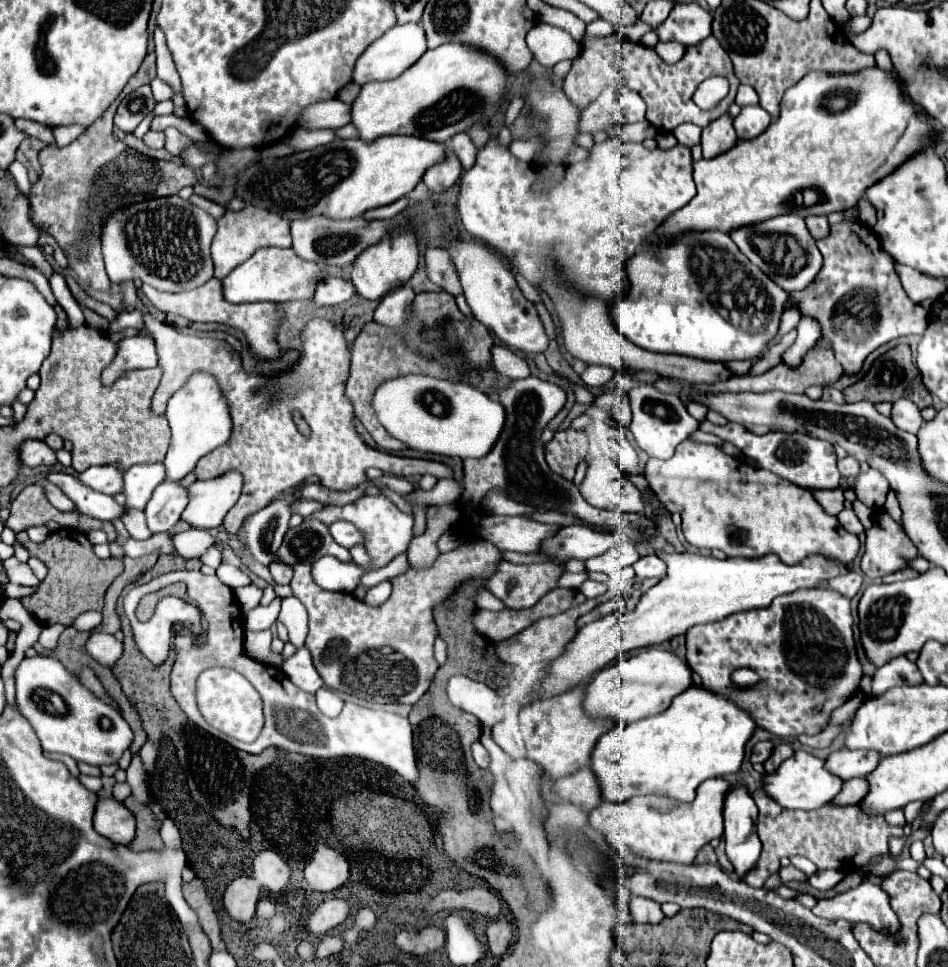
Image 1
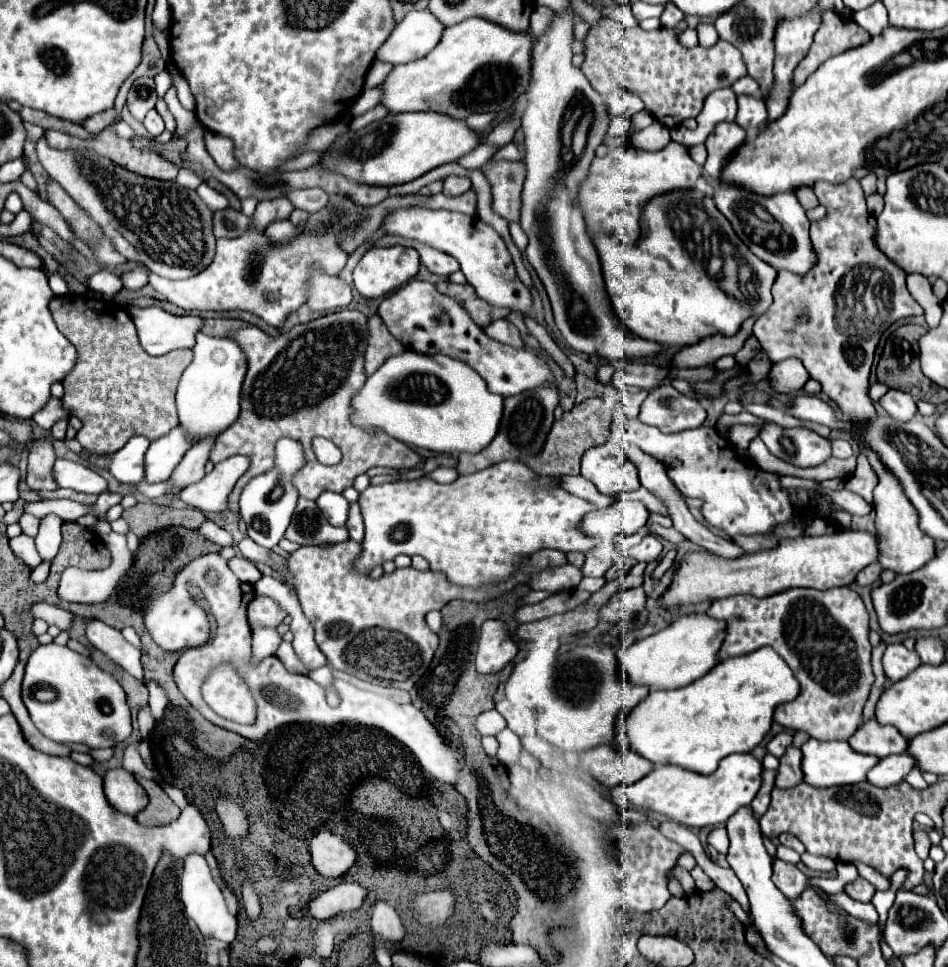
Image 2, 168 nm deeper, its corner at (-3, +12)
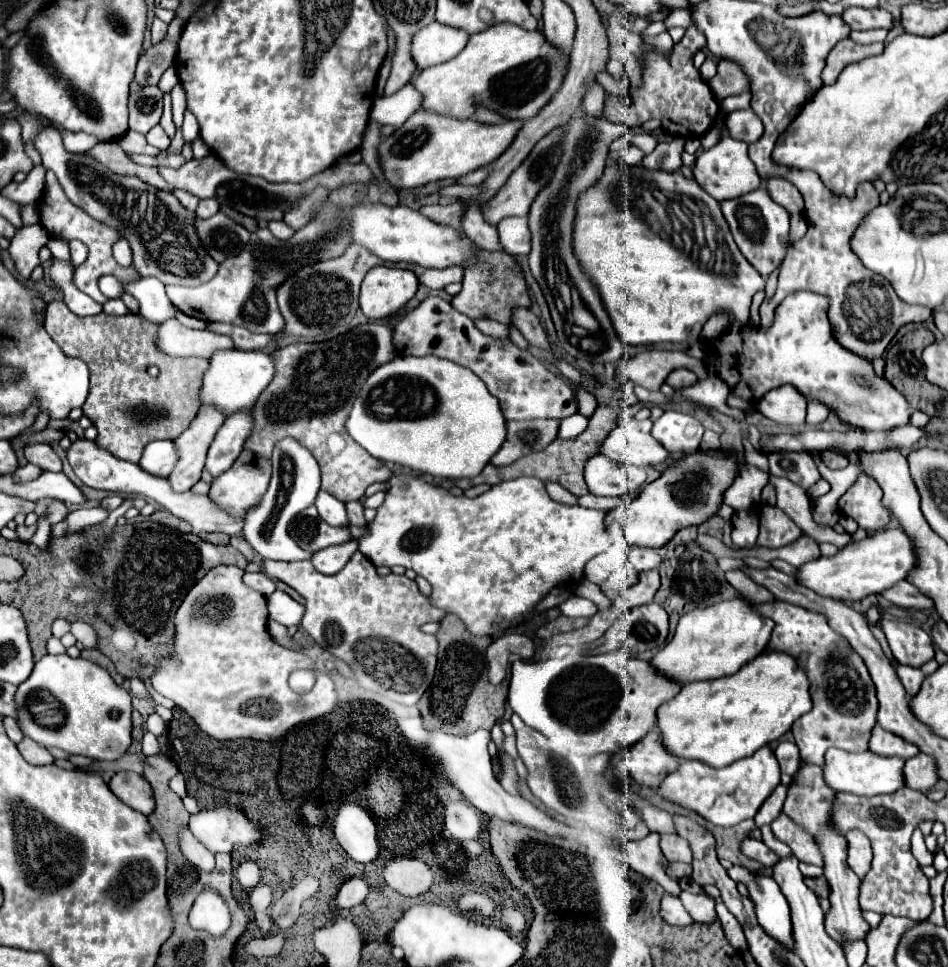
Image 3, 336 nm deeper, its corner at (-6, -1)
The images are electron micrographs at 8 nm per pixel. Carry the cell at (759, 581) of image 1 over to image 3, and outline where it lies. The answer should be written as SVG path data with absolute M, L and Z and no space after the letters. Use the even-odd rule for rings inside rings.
M882 529L872 533L862 541L854 541L840 549L834 557L818 557L800 567L796 581L800 585L812 587L818 595L834 597L842 601L858 601L866 595L880 593L884 589L894 587L904 581L908 573L914 569L916 555L914 545L904 529Z

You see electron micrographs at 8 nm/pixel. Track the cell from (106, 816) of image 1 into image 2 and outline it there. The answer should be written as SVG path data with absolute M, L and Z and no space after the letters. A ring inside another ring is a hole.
M109 770L103 778L107 802L121 814L137 816L147 806L147 794L141 784L127 770Z

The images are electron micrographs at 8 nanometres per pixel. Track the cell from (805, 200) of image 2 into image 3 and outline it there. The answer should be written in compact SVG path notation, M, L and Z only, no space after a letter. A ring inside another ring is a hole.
M768 177L768 179L764 179L764 185L768 189L768 195L778 205L782 205L790 215L802 215L804 201L800 199L800 191L796 191L796 187L792 183L788 183L786 179L780 179L780 177Z

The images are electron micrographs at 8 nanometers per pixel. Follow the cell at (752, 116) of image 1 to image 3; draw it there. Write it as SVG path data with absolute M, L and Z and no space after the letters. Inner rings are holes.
M752 109L732 111L724 119L724 127L732 139L740 139L746 143L756 143L764 133L764 125Z

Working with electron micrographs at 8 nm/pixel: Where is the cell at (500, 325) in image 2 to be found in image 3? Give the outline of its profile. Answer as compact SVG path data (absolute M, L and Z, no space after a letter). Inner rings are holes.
M474 319L474 325L486 333L486 335L492 335L492 337L508 337L508 327L504 327L504 323L498 323L498 321L492 321L492 319Z

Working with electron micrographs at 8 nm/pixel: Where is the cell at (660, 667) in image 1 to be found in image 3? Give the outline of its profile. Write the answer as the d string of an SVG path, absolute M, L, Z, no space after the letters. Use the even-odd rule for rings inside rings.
M744 597L720 601L712 607L682 615L672 641L658 651L658 655L652 659L652 665L682 685L732 675L744 663L766 651L772 629L774 621L768 617L762 619L752 601Z

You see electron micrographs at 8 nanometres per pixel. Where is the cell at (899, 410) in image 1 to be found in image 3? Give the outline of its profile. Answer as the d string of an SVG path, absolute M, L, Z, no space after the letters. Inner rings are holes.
M792 291L788 299L784 299L776 311L774 311L774 321L768 329L762 327L752 327L750 323L744 325L734 325L722 335L704 341L702 343L706 357L710 359L708 371L722 379L730 391L750 403L760 401L770 389L782 387L782 385L794 385L798 393L806 401L820 401L826 405L840 421L864 429L864 431L890 431L892 427L906 425L910 421L910 405L904 399L900 391L892 387L892 383L886 377L876 377L872 361L848 351L842 347L830 327L828 321L828 297L814 293L814 291Z

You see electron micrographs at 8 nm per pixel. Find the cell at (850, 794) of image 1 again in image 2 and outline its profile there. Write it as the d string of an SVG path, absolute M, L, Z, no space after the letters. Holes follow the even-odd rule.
M893 754L889 758L883 758L867 772L867 782L873 786L891 786L899 784L907 772L913 770L913 758L907 754Z

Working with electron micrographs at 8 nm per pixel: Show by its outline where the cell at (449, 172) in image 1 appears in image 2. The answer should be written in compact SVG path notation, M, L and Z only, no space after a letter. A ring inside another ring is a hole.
M451 174L443 180L443 194L445 196L459 196L463 192L467 192L471 188L471 182L463 176L457 176L457 174Z

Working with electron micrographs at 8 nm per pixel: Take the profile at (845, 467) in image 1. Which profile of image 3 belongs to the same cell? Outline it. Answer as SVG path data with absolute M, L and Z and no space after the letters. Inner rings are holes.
M824 451L824 453L820 453L820 459L828 469L844 469L848 465L848 457L844 453L836 453L836 451Z

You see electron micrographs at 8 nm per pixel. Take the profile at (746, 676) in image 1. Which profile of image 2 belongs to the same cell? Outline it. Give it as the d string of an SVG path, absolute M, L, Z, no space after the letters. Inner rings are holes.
M765 646L765 648L759 648L759 650L755 650L755 652L749 652L749 654L741 654L741 656L733 656L733 658L723 660L721 664L717 664L715 668L711 668L705 676L697 678L695 682L691 682L691 684L685 686L685 688L649 692L649 696L647 696L637 708L631 710L631 714L627 714L627 716L623 716L623 718L619 720L619 724L617 724L617 742L619 742L619 740L627 742L629 750L633 750L635 754L639 754L639 756L651 760L655 766L667 766L667 764L671 764L671 766L681 766L681 768L691 770L691 772L697 772L697 774L711 774L711 772L717 770L717 764L719 764L725 756L729 756L729 754L739 754L739 752L751 752L751 750L763 740L763 736L767 734L767 730L771 728L775 706L793 700L797 694L799 694L799 682L795 680L791 668L785 664L785 660L783 660L773 648Z

